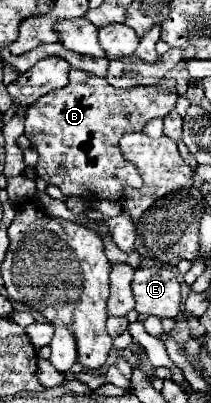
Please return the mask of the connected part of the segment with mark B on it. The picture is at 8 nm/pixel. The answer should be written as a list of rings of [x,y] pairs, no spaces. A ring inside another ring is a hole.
[[[70,70],[70,82],[66,88],[58,92],[50,92],[34,102],[26,116],[26,136],[30,138],[32,146],[38,150],[38,178],[46,184],[54,184],[66,196],[78,196],[86,200],[112,200],[120,202],[124,188],[142,188],[142,176],[134,164],[124,160],[120,152],[120,138],[126,132],[142,130],[142,126],[152,118],[162,118],[170,114],[176,106],[176,94],[156,90],[154,86],[132,86],[132,88],[114,88],[104,78],[84,72],[84,70]]]

